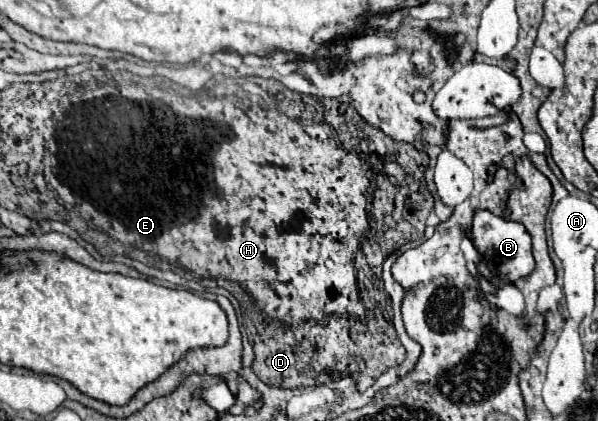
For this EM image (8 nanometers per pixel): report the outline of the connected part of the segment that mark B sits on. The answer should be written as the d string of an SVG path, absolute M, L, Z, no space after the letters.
M477 211L473 217L473 245L479 251L483 265L485 267L495 267L495 283L499 285L515 285L519 279L527 277L533 267L533 255L531 255L531 237L525 231L525 227L521 223L503 219L503 217L495 217L489 211Z

